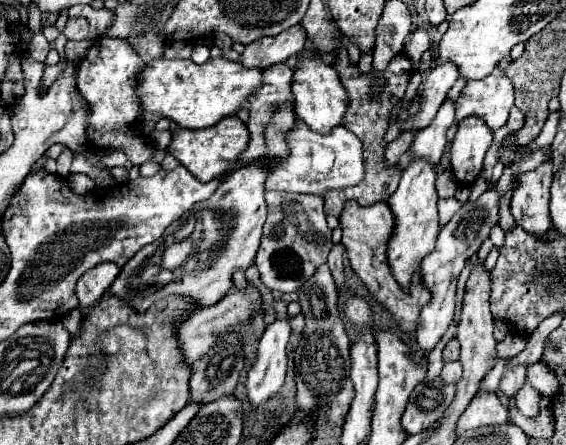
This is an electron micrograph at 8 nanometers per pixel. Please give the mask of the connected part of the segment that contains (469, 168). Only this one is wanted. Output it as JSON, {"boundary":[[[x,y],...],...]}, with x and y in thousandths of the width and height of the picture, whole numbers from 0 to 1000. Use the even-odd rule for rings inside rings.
{"boundary":[[[825,263],[807,285],[811,290],[793,339],[797,371],[807,407],[832,420],[832,407],[839,407],[853,380],[853,357],[871,321],[871,303],[846,263]]]}

